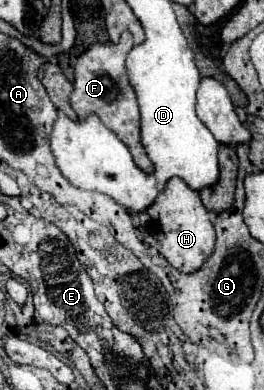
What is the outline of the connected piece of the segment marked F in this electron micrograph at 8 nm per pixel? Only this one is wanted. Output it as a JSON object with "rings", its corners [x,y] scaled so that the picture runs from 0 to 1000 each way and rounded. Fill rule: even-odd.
{"rings":[[[462,85],[455,110],[364,110],[326,136],[311,136],[280,172],[280,233],[265,244],[265,269],[288,285],[295,305],[326,305],[333,295],[371,295],[386,315],[447,346],[447,356],[492,382],[508,418],[545,438],[576,444],[583,428],[538,377],[530,362],[530,295],[523,295],[523,264],[500,218],[477,197],[477,141],[508,121],[492,85]]]}

